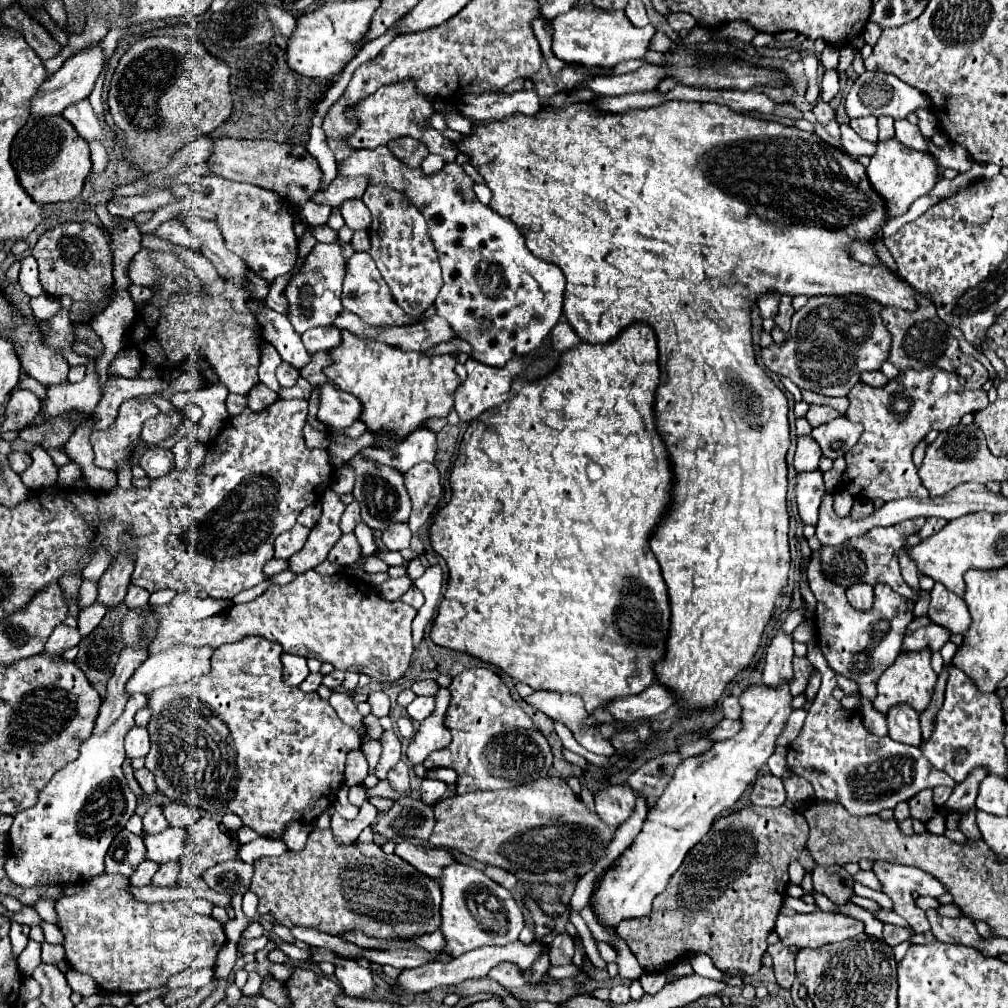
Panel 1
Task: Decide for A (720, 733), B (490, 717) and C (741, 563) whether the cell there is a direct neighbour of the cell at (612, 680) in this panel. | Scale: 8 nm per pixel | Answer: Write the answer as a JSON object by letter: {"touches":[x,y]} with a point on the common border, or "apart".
{"A":"apart","B":{"touches":[496,668]},"C":{"touches":[671,476]}}

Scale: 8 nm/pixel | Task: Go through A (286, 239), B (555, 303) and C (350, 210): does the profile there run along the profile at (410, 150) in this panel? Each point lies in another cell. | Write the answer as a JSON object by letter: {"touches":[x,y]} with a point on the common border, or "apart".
{"A":"apart","B":{"touches":[399,159]},"C":"apart"}

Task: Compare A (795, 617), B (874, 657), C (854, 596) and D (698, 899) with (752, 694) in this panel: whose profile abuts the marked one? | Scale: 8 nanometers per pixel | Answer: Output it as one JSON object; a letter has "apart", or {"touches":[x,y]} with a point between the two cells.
{"A":"apart","B":"apart","C":"apart","D":{"touches":[674,872]}}

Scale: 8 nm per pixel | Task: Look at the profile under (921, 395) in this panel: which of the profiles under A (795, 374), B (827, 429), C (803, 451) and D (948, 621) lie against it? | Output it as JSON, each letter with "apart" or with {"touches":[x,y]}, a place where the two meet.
{"A":{"touches":[852,387]},"B":{"touches":[860,434]},"C":"apart","D":"apart"}

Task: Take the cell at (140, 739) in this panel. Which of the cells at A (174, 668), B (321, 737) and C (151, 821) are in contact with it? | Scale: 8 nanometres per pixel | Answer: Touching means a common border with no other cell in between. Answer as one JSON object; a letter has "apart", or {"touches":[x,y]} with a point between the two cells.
{"A":"apart","B":{"touches":[149,740]},"C":"apart"}

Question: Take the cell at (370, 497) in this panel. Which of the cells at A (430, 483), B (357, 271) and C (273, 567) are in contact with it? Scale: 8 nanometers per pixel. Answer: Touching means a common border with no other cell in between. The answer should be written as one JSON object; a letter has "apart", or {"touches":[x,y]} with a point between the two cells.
{"A":{"touches":[409,496]},"B":"apart","C":"apart"}

